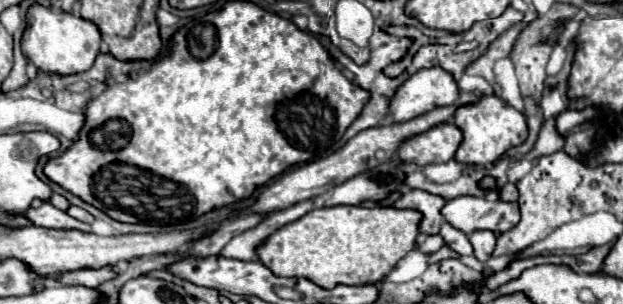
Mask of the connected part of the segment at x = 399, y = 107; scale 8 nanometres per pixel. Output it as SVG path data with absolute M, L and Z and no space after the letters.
M424 68L396 88L388 112L394 122L402 122L430 112L430 108L450 106L456 100L458 86L454 78L442 68Z

